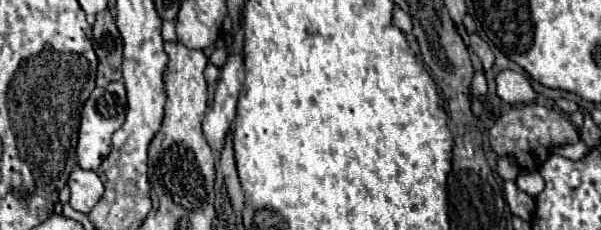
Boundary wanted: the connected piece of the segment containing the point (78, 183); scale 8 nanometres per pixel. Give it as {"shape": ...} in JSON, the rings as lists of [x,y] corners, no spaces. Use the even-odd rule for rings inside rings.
{"shape":[[[77,167],[69,181],[67,181],[69,189],[71,189],[71,199],[69,199],[69,205],[75,209],[75,211],[81,211],[81,213],[91,213],[91,209],[95,207],[95,203],[101,199],[103,195],[103,183],[101,179],[97,177],[95,171],[85,171],[81,167]]]}

